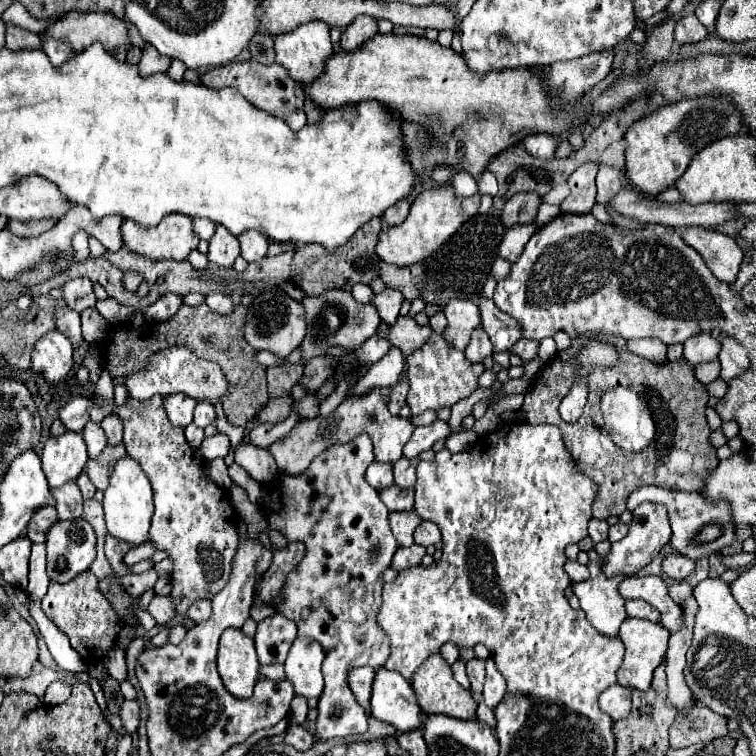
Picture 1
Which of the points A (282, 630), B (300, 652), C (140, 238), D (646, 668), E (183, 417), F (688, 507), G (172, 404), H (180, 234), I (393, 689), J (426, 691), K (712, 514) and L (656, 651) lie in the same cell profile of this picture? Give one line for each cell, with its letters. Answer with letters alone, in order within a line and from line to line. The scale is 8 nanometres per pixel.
A
B
C H
D L
E G
F K
I
J

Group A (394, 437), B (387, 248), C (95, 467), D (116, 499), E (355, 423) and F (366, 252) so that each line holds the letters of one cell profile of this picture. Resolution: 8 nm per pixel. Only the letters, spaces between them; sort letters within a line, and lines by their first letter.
A E
B
C
D
F

